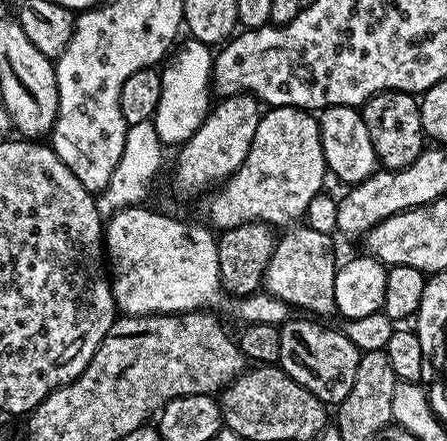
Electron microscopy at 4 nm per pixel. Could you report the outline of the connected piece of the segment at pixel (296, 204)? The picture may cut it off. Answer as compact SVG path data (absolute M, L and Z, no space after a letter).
M295 106L266 109L242 166L213 190L208 225L226 230L247 222L263 222L273 228L288 227L304 219L301 217L305 209L320 192L325 178L327 167L321 147L320 121L310 111Z

